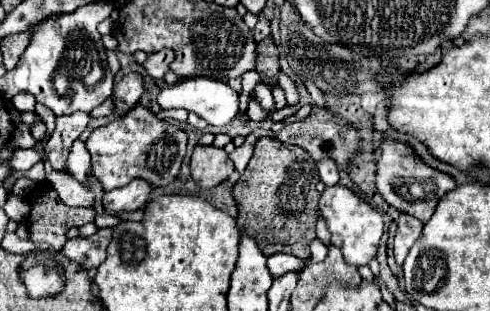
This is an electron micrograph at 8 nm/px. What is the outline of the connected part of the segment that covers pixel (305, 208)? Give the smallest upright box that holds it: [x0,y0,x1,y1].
[231,137,319,259]

